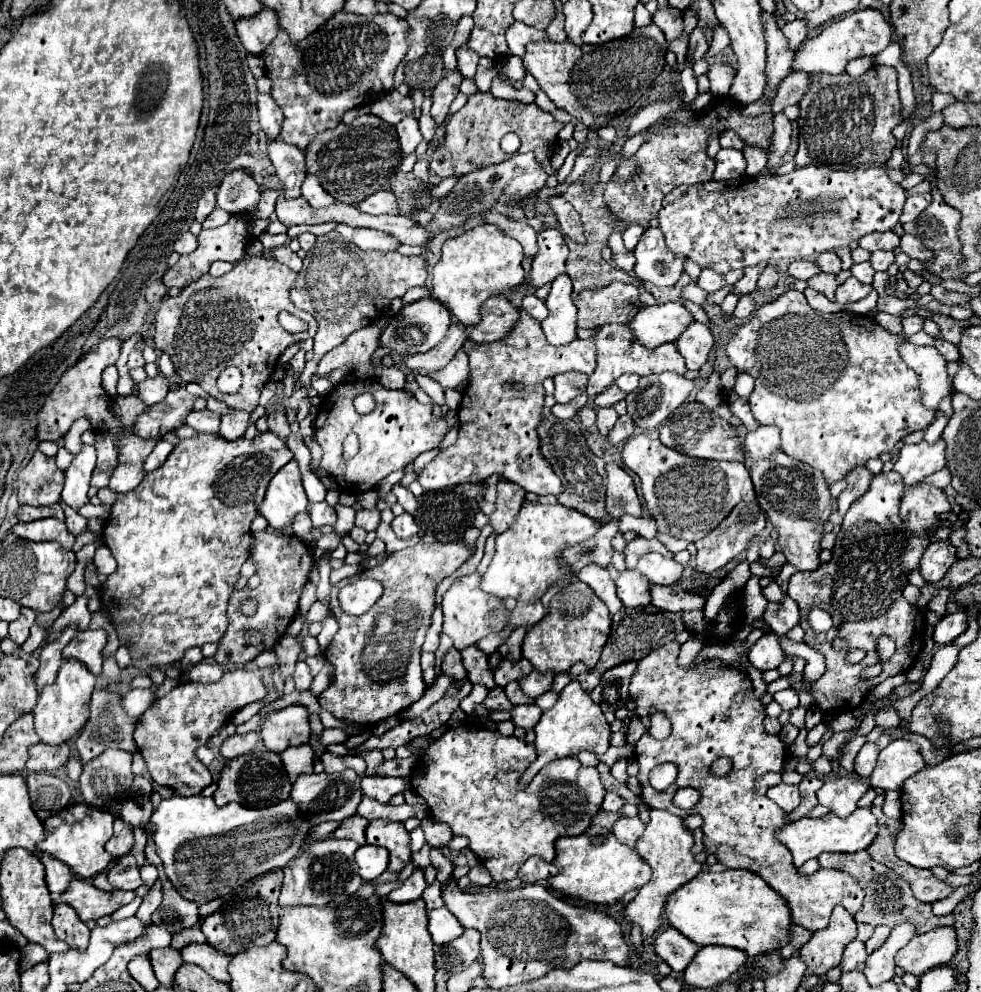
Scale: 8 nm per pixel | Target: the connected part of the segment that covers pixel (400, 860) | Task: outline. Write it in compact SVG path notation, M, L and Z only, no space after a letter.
M372 820L366 828L366 844L384 846L390 852L388 870L400 872L406 862L410 862L410 834L402 822L392 820Z

